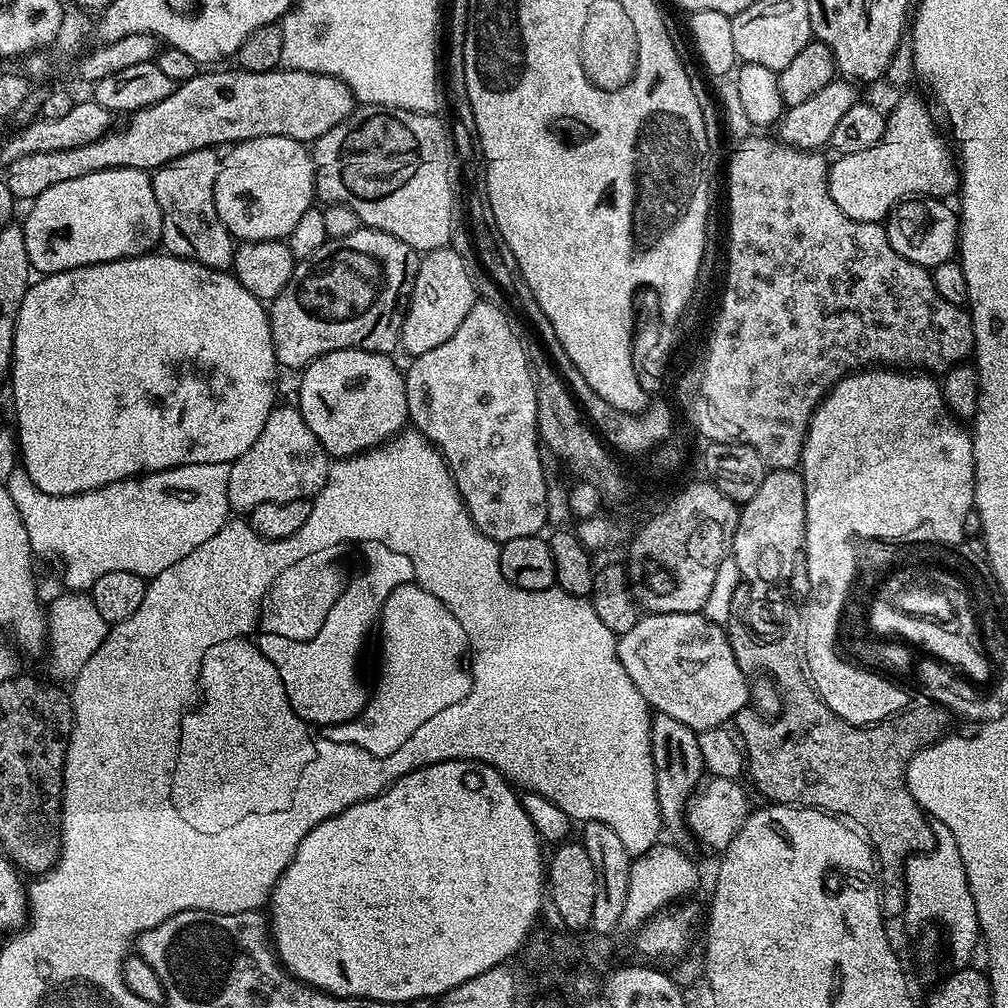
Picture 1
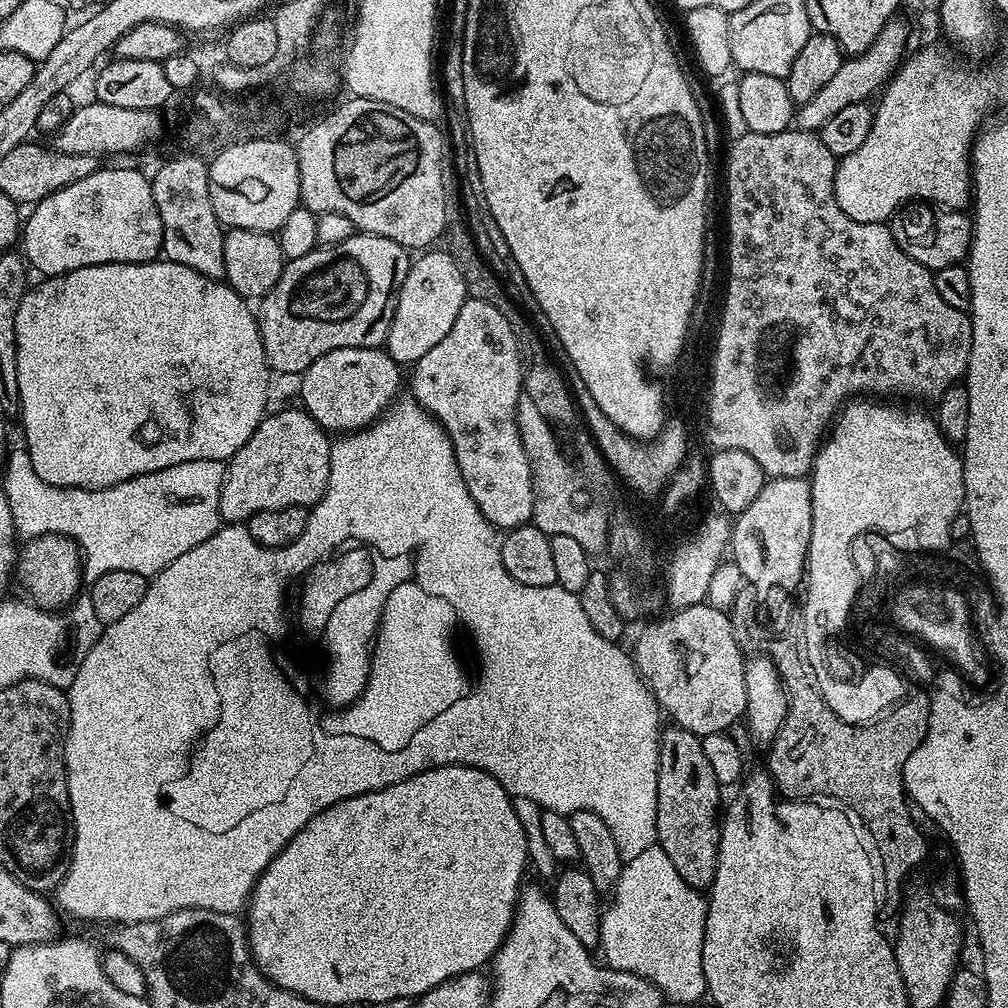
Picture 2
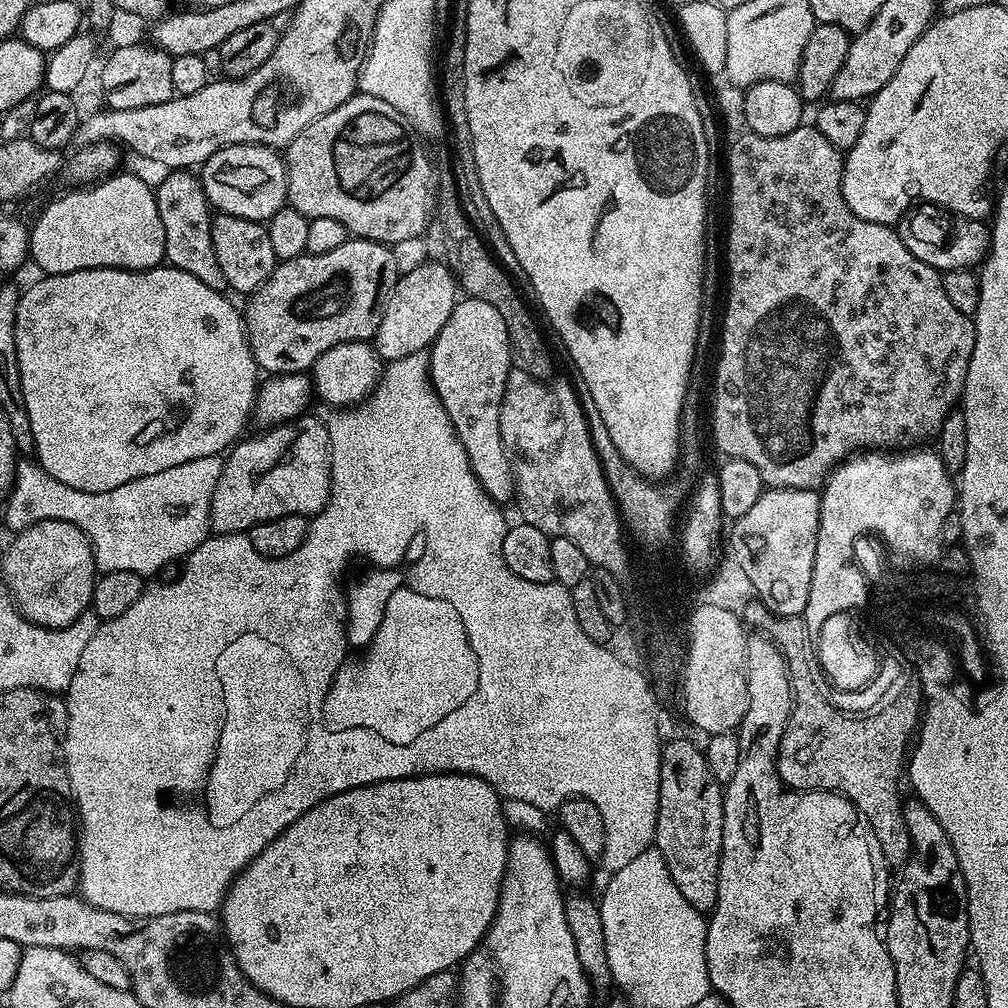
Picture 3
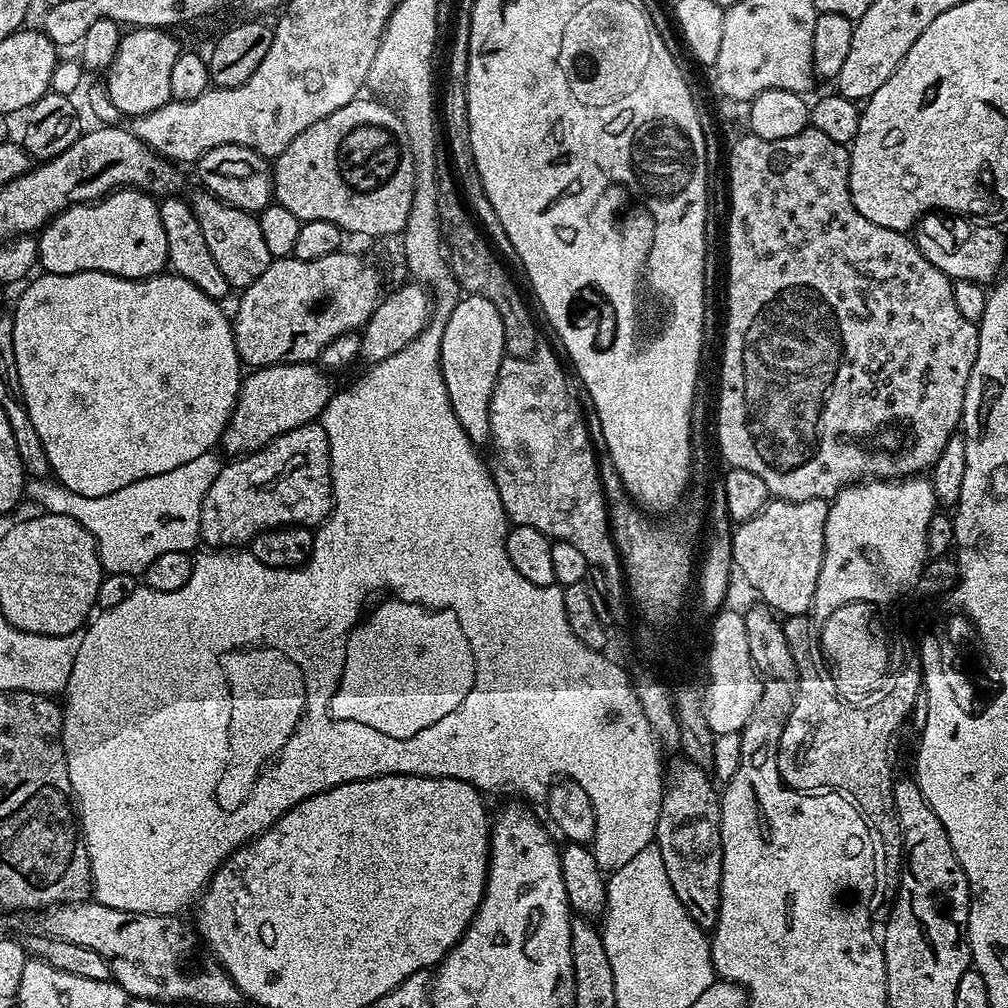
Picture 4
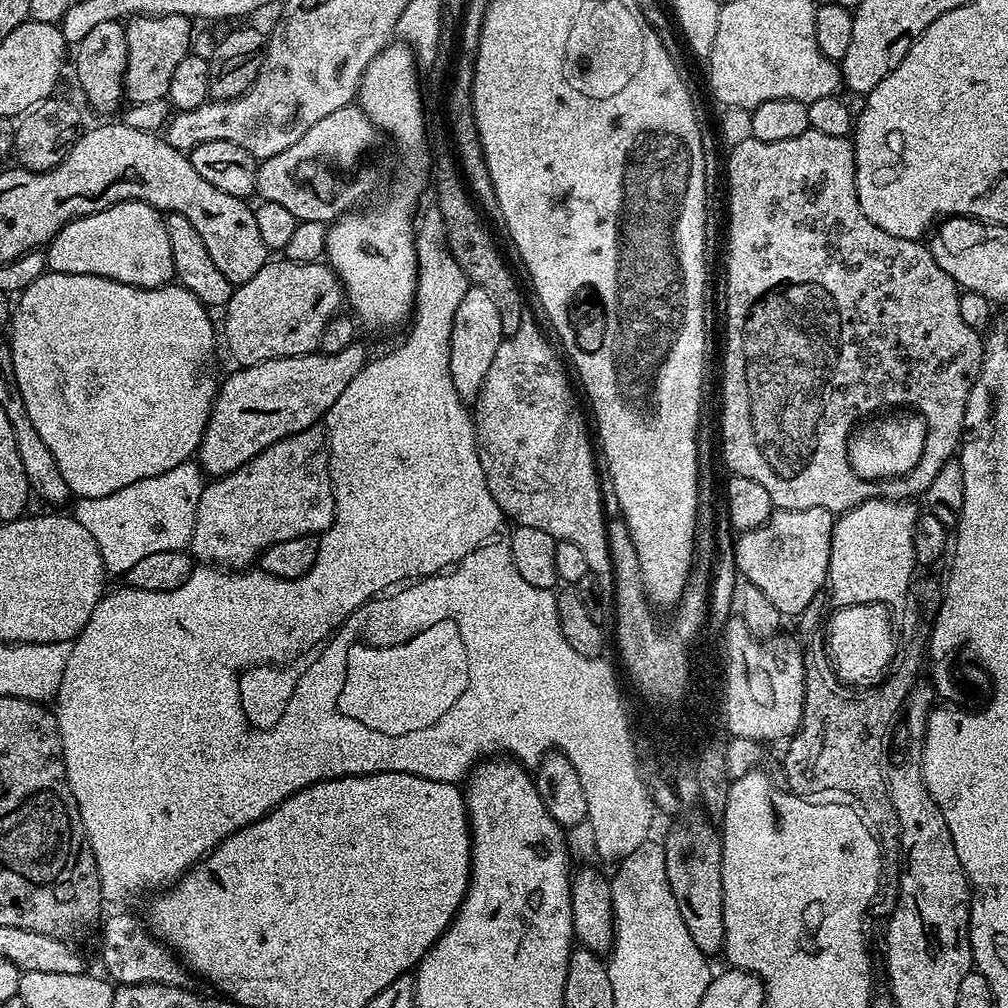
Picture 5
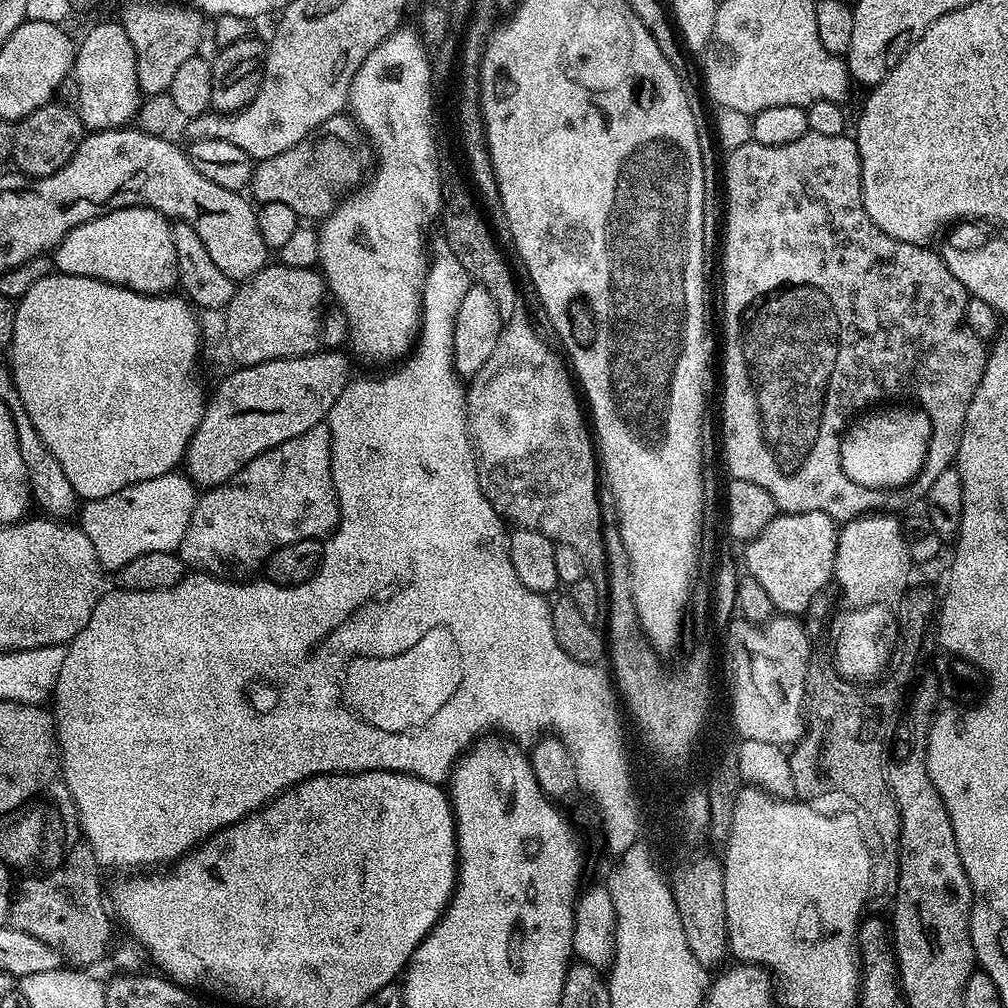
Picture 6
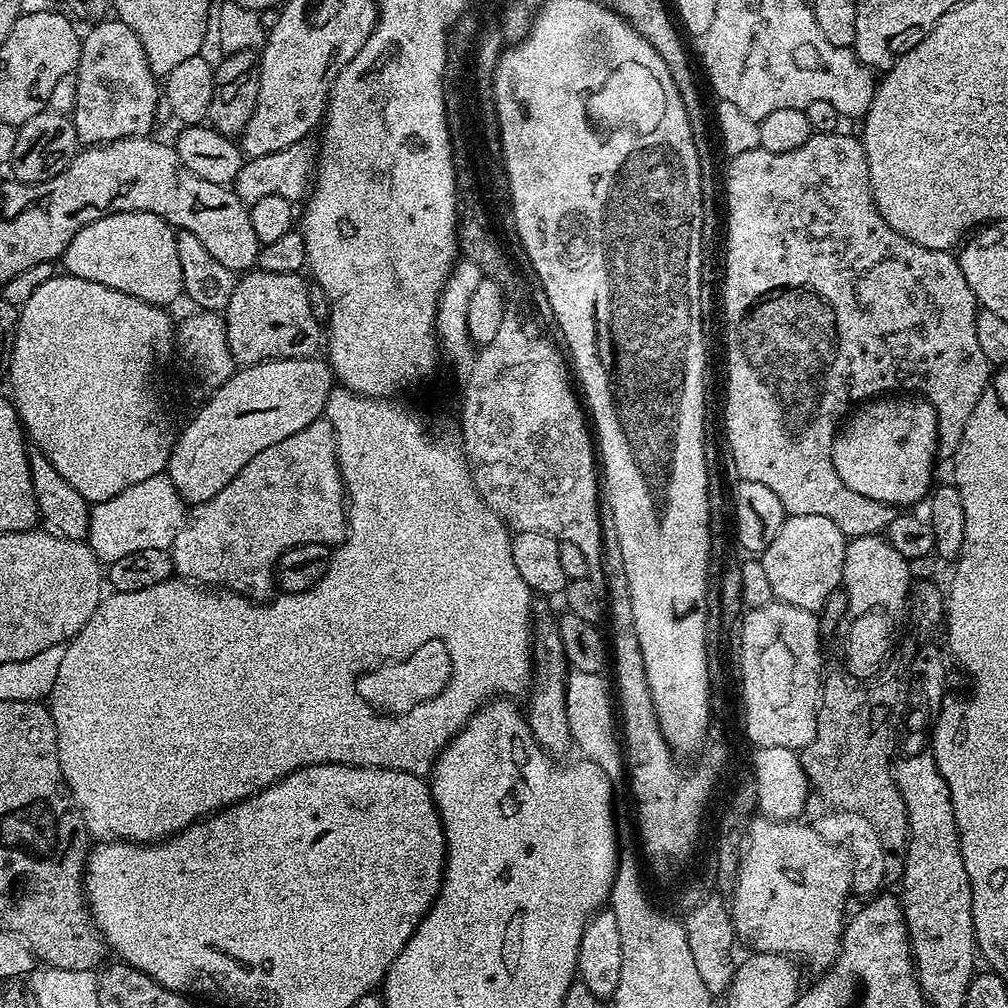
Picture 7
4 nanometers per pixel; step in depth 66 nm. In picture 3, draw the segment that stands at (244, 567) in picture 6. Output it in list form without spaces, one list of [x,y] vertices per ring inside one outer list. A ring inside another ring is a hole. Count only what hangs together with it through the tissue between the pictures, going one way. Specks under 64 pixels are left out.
[[[305,414],[298,416],[294,420],[288,421],[286,424],[278,424],[269,427],[261,436],[256,436],[253,440],[244,438],[239,441],[227,453],[224,460],[224,469],[222,474],[218,478],[218,486],[214,486],[214,498],[210,502],[210,518],[212,519],[211,531],[216,534],[223,534],[225,532],[243,532],[247,533],[249,528],[255,526],[255,524],[261,524],[262,522],[270,522],[274,518],[282,518],[286,514],[298,514],[299,516],[313,517],[324,509],[326,502],[330,498],[332,493],[332,448],[330,446],[330,438],[328,437],[328,425],[323,419],[320,420],[313,414]]]

